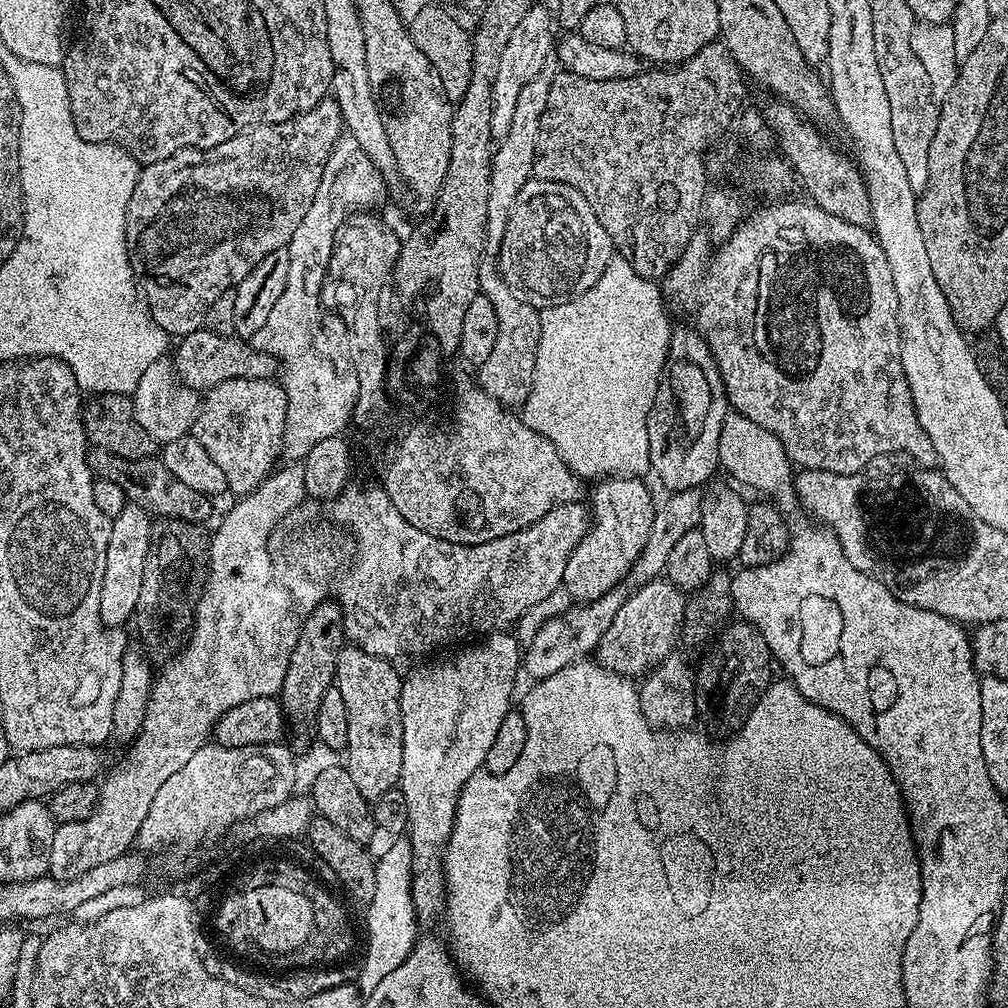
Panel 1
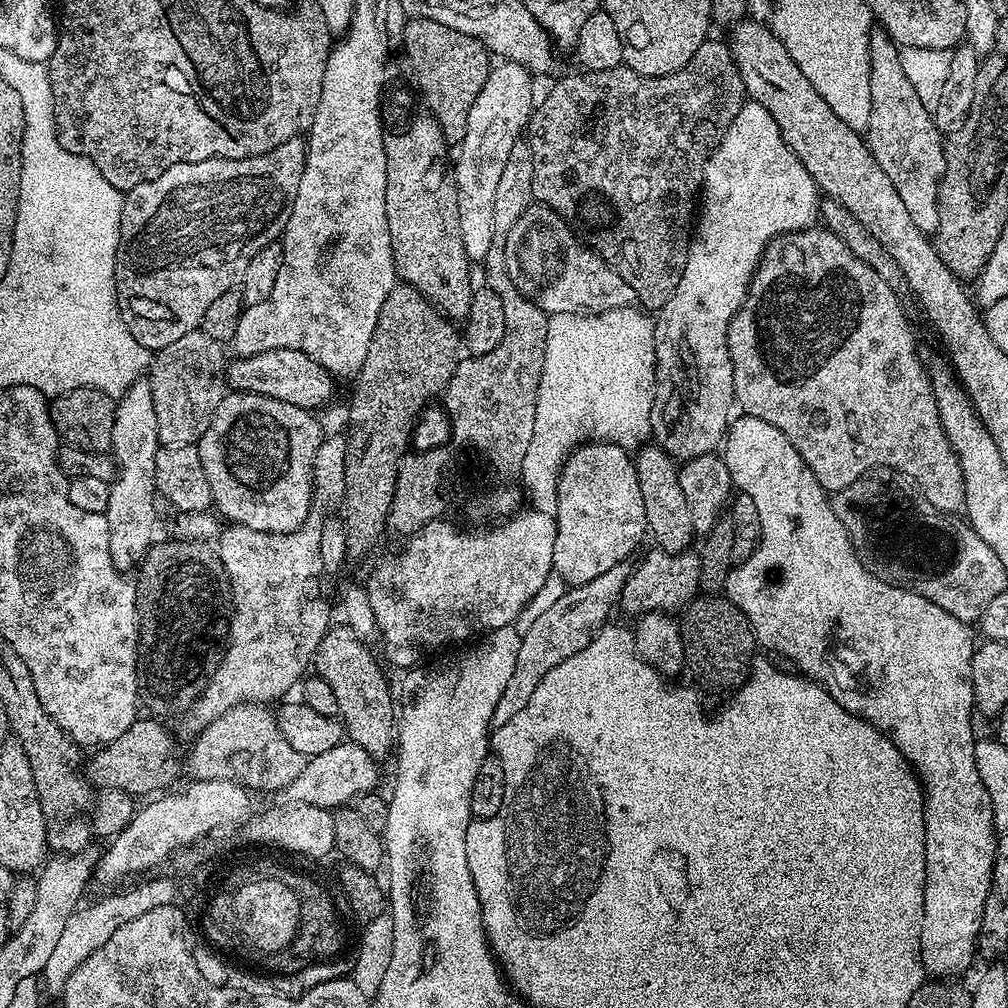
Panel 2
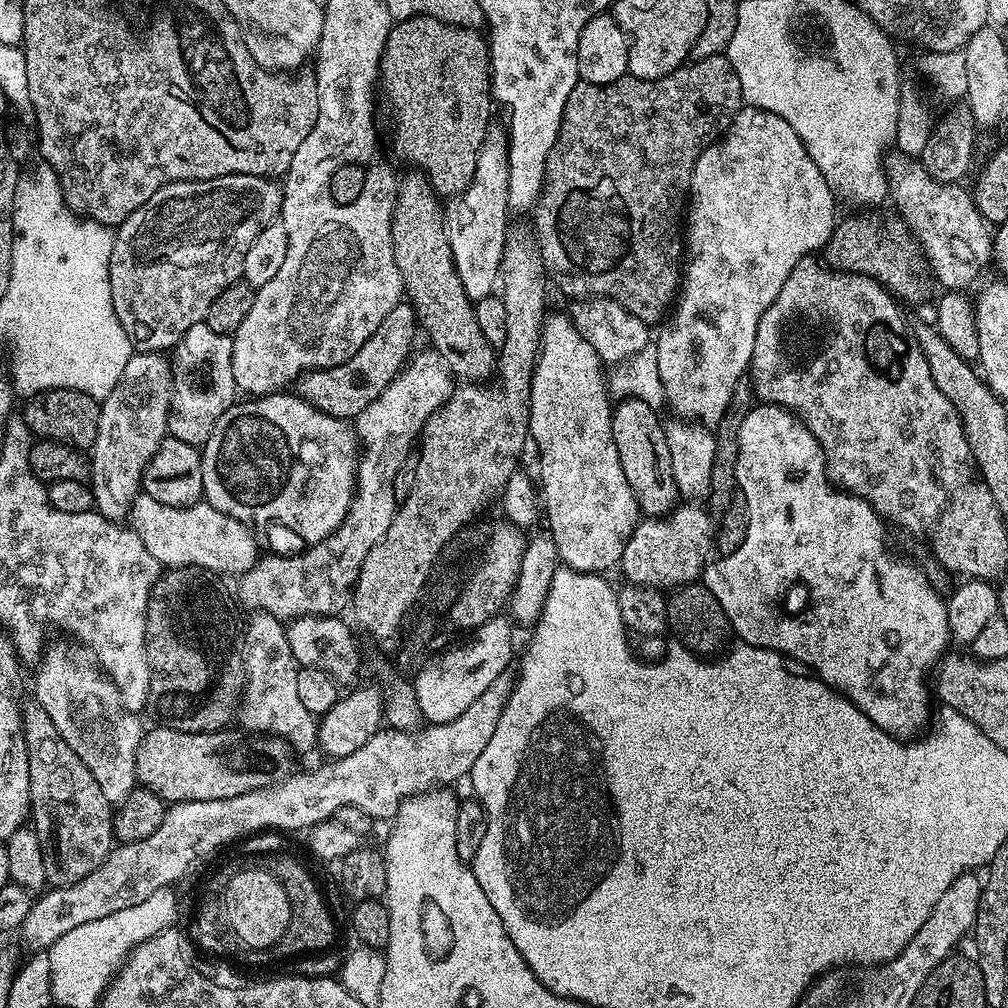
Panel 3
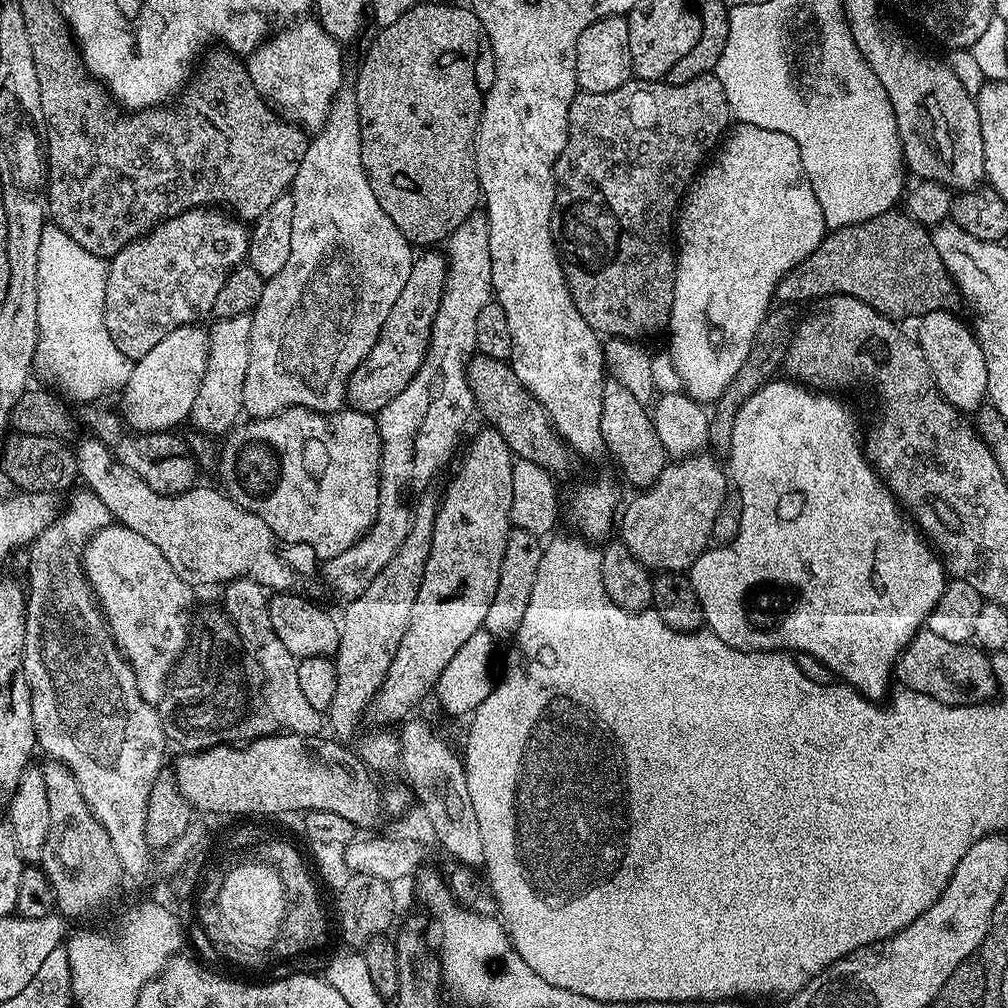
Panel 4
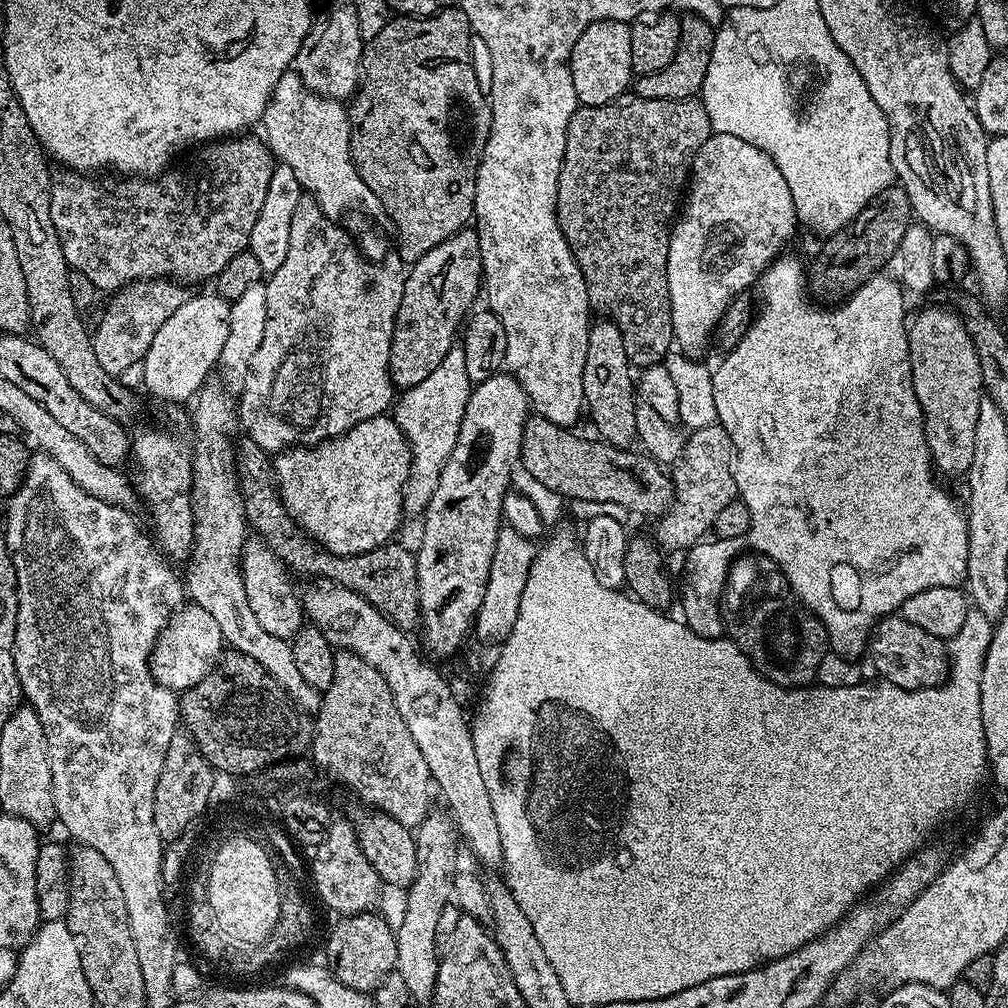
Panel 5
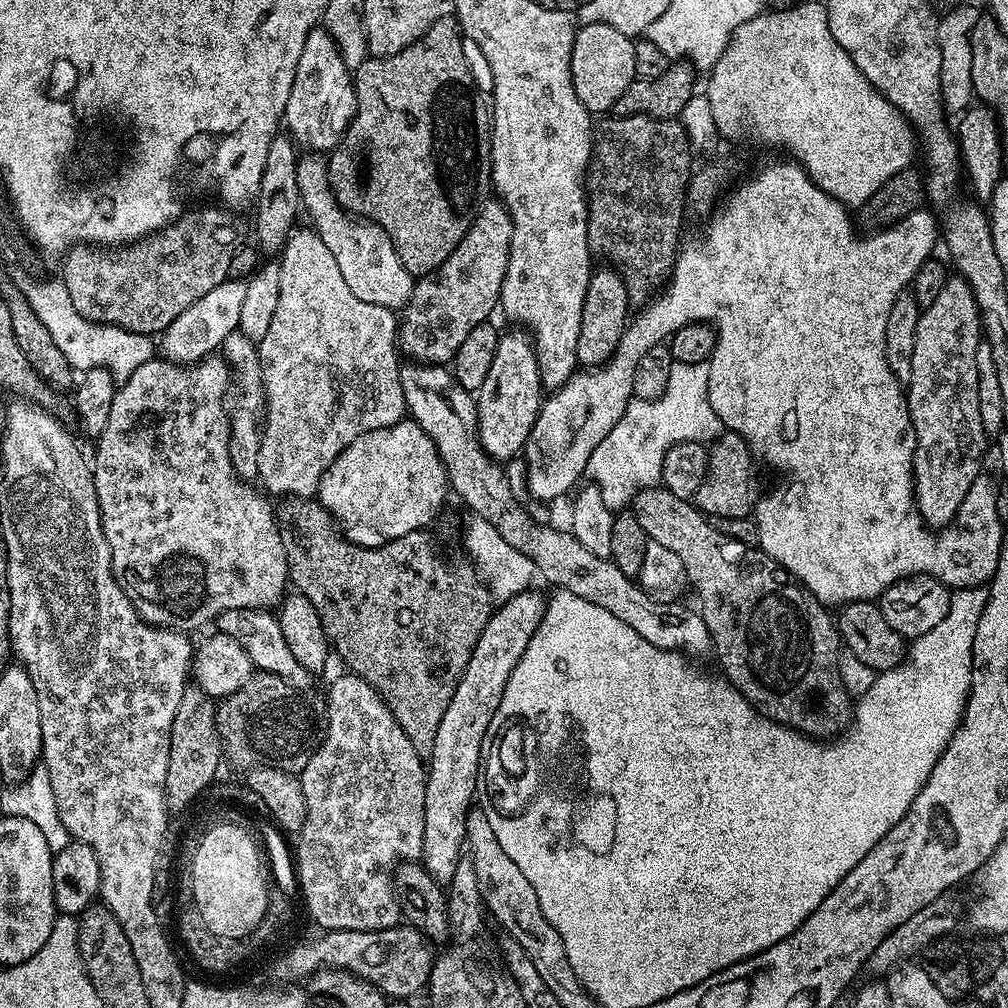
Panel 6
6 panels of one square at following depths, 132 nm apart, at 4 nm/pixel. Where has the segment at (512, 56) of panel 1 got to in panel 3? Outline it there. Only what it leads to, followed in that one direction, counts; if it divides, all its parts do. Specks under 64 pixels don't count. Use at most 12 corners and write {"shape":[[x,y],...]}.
{"shape":[[489,127],[446,208],[454,270],[493,295],[508,229],[508,137]]}

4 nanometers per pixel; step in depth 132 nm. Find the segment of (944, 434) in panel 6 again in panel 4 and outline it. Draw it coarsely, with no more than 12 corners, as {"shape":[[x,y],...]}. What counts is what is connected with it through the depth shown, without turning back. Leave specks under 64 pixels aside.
{"shape":[[945,310],[914,339],[940,397],[961,413],[985,403],[980,345]]}

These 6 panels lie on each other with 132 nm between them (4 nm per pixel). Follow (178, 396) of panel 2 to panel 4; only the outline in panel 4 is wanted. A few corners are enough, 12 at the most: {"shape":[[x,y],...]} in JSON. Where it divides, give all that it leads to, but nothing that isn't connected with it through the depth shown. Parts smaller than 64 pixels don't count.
{"shape":[[252,317],[207,329],[190,424],[216,438],[241,419]]}

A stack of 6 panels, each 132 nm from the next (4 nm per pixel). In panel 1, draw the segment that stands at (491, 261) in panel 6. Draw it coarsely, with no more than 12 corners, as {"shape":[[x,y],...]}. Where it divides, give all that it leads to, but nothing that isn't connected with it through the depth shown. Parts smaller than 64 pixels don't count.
{"shape":[[202,327],[179,337],[180,381],[201,394],[234,378],[271,380],[273,356]]}

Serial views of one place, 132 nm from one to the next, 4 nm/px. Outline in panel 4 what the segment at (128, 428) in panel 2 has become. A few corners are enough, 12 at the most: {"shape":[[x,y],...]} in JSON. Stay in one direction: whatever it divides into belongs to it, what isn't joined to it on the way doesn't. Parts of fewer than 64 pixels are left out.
{"shape":[[200,326],[170,328],[135,361],[124,395],[133,433],[189,419],[208,361]]}

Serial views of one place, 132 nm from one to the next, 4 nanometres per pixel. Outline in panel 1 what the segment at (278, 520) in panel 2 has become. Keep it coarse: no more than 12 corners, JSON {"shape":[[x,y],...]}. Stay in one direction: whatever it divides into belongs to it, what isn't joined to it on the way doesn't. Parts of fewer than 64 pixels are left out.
{"shape":[[275,379],[208,389],[191,435],[247,496],[281,459]]}

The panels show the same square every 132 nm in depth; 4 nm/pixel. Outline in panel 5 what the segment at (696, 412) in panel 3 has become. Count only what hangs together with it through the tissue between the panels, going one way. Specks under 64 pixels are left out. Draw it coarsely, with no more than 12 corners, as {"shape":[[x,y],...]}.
{"shape":[[713,132],[666,262],[672,334],[710,344],[798,217],[769,152]]}

